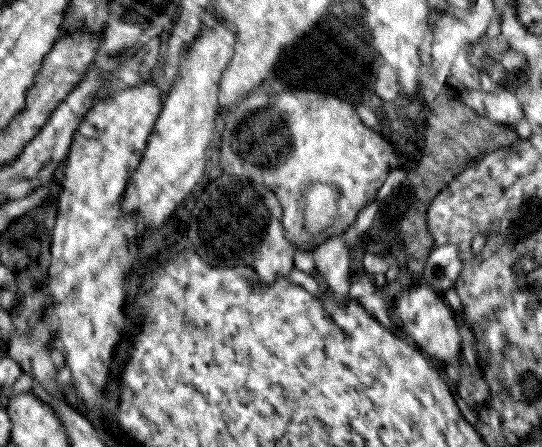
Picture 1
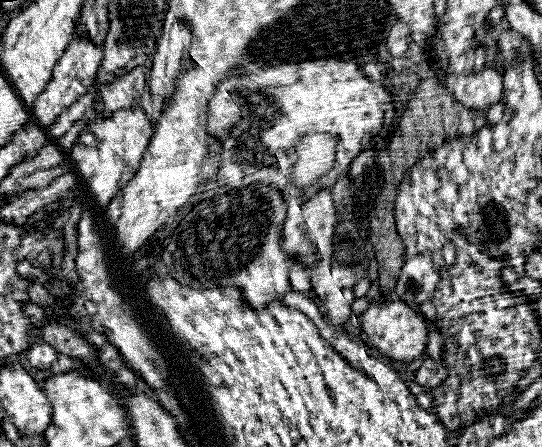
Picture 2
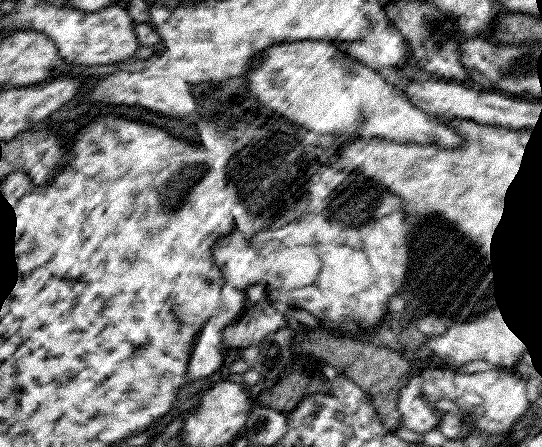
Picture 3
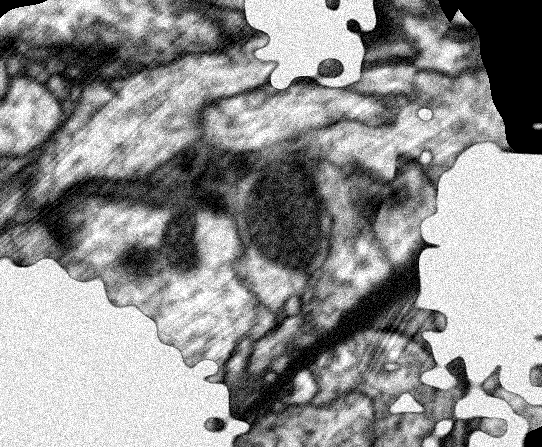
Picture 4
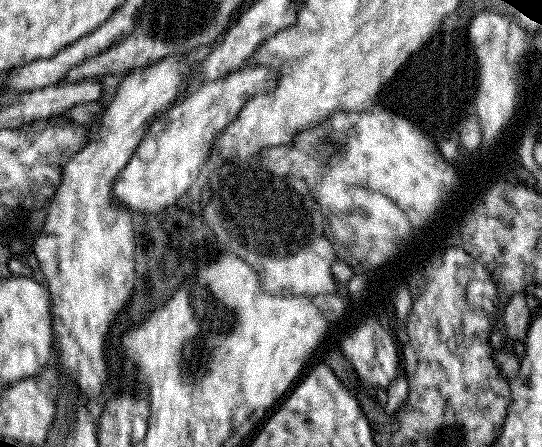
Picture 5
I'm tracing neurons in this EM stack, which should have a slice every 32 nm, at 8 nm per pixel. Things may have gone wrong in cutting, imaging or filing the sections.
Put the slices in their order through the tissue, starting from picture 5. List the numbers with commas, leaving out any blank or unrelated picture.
5, 4, 3, 2, 1

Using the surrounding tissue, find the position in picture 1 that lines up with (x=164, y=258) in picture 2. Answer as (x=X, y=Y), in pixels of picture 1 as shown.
(x=190, y=237)

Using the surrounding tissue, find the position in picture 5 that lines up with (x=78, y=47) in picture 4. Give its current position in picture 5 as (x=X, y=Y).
(x=1, y=225)

